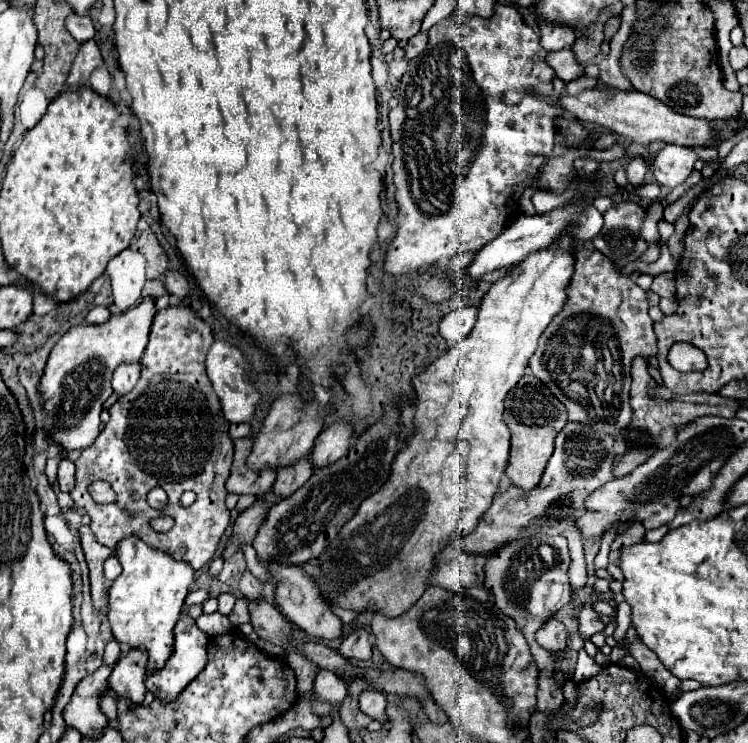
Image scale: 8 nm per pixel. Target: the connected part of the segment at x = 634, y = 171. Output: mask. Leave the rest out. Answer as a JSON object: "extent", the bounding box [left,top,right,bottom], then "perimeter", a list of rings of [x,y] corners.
{"extent":[626,158,646,186],"perimeter":[[[632,158],[632,162],[626,168],[626,178],[632,186],[640,186],[644,182],[644,174],[646,174],[646,164],[642,158]]]}

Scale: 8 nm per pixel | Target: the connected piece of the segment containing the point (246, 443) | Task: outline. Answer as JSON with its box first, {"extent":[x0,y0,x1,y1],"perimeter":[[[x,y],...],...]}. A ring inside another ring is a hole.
{"extent":[226,436,276,494],"perimeter":[[[252,436],[236,440],[234,446],[236,446],[236,454],[234,454],[230,478],[226,482],[226,490],[234,494],[266,494],[276,480],[276,470],[264,468],[264,472],[256,472],[248,468],[246,458],[252,452]]]}

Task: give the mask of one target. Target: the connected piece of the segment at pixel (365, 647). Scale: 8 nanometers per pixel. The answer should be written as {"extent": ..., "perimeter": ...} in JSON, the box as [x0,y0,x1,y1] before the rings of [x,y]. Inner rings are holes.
{"extent":[338,626,372,660],"perimeter":[[[360,626],[352,628],[342,638],[342,644],[340,644],[338,650],[348,660],[352,660],[352,658],[356,658],[356,660],[368,660],[372,656],[372,646],[370,646],[370,640],[368,640],[368,632],[364,628],[360,628]]]}

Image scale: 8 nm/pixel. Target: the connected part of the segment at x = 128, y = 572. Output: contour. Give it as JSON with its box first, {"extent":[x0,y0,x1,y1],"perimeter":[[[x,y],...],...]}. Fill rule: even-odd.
{"extent":[108,536,194,672],"perimeter":[[[128,536],[116,544],[116,556],[122,564],[122,574],[112,582],[108,622],[114,638],[128,648],[144,648],[148,652],[148,672],[164,666],[172,654],[174,624],[182,612],[182,604],[194,584],[190,564],[176,562],[172,556],[150,548],[138,536]]]}

